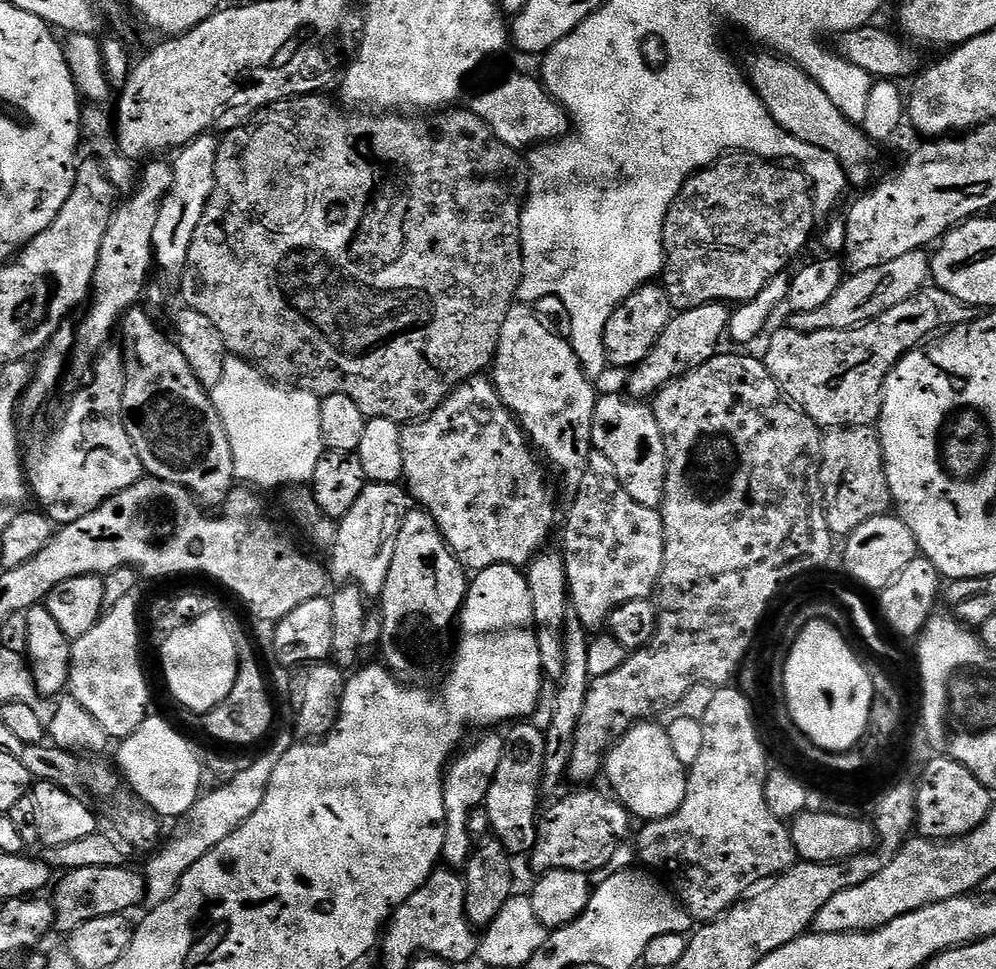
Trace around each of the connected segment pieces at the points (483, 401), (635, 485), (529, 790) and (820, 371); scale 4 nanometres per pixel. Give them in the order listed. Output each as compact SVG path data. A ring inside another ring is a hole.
M479 375L459 384L423 420L403 425L400 437L403 483L409 497L431 514L444 541L469 573L481 572L495 564L523 569L549 547L548 539L558 528L556 492L548 481L545 465L538 459L519 420L505 408L491 379Z
M627 395L604 396L596 401L594 426L592 427L592 447L610 458L618 482L642 506L659 509L664 502L664 483L668 473L668 455L662 430L647 403L637 402Z
M516 722L507 729L502 763L498 766L498 774L494 774L490 794L484 799L483 811L487 813L487 827L492 828L491 835L500 841L500 845L505 848L513 857L531 853L536 841L536 826L538 823L538 813L541 811L540 796L542 797L542 781L544 778L544 759L546 758L546 742L544 741L545 729L535 728L532 722Z
M925 286L917 296L911 296L909 300L902 302L902 306L894 306L886 310L886 314L874 318L868 324L860 324L857 328L799 332L790 326L784 326L772 337L771 335L767 337L768 349L762 353L762 359L770 370L774 382L778 382L780 391L821 429L867 428L879 421L880 401L884 398L884 383L893 366L907 352L921 347L933 334L957 324L967 324L969 320L977 319L977 316L977 309L972 305L954 298L940 288Z

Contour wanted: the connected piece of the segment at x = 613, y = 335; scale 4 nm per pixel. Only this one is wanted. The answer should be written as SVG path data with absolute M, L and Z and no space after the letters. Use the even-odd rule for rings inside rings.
M653 282L644 287L634 290L630 298L626 298L610 314L610 318L604 327L604 358L609 365L616 368L625 368L631 370L637 364L641 364L654 350L658 338L662 338L662 330L671 322L674 315L674 309L668 291L659 283Z

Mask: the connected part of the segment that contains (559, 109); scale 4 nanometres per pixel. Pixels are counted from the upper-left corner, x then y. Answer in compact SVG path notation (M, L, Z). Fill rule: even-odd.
M508 76L501 84L478 93L470 108L485 120L498 138L502 138L502 142L506 142L506 146L517 150L531 150L570 132L568 113L537 77L535 80L532 76Z

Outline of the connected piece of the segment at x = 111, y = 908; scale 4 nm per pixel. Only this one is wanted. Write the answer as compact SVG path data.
M85 866L83 870L63 873L55 881L56 893L51 893L50 896L52 909L56 911L55 931L67 934L82 926L82 922L90 922L90 918L122 916L131 913L131 908L143 905L145 903L143 875L139 871L131 872L130 868Z

